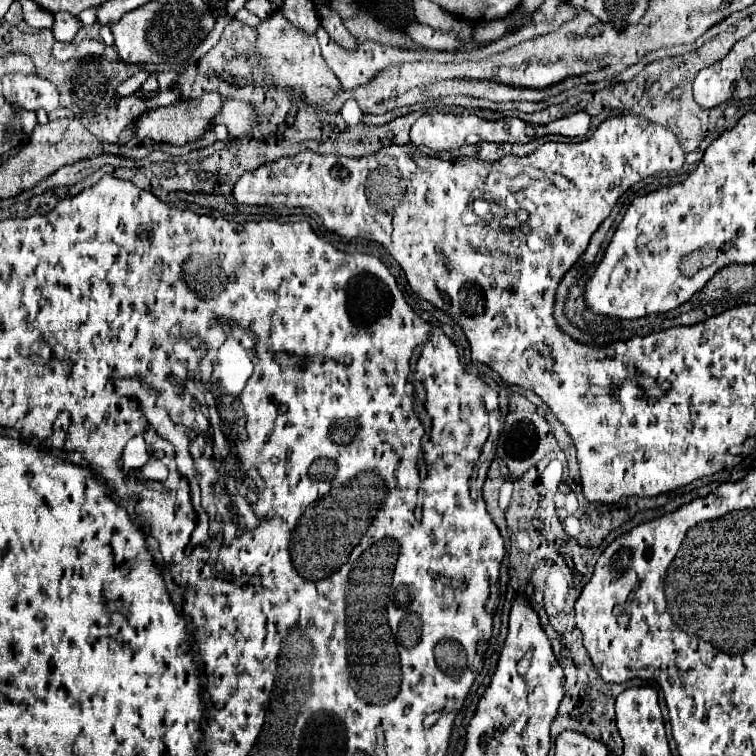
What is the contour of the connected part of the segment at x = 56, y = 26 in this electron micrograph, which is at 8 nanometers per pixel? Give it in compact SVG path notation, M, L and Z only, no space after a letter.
M57 12L53 14L55 22L53 22L53 36L55 40L61 40L61 42L71 42L73 36L79 32L81 24L79 20L75 20L75 16L67 14L67 12Z

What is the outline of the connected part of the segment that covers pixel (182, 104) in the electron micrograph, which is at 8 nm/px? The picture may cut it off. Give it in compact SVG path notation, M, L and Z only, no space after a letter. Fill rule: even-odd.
M203 94L201 98L189 98L189 100L179 100L173 106L165 106L165 108L157 108L157 110L149 110L145 112L141 118L137 118L135 124L135 136L139 142L143 142L145 138L153 140L153 142L167 142L167 144L175 144L175 146L183 146L187 142L193 142L197 138L201 138L209 126L211 126L211 118L219 112L221 108L221 98L217 94Z

